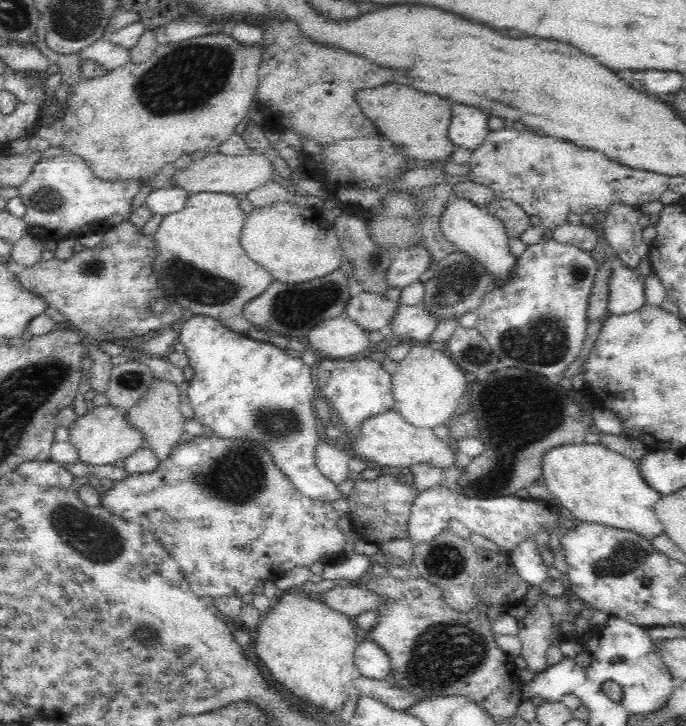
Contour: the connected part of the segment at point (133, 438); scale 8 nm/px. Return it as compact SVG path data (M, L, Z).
M89 407L84 416L80 416L67 427L68 444L75 446L80 463L91 466L113 465L117 460L125 460L127 456L134 454L142 438L141 432L132 428L125 419L125 412L116 408Z

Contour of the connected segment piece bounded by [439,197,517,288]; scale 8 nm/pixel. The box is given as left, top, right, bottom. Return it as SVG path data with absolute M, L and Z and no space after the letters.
M453 198L444 206L440 218L440 226L443 235L455 246L455 250L463 252L466 256L480 263L490 275L492 286L500 287L510 282L514 277L517 256L512 253L508 245L509 236L504 225L486 211L485 207L476 206L465 198Z

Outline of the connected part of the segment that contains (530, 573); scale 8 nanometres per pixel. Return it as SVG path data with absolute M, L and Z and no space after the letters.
M522 540L520 546L516 546L516 550L512 550L510 557L518 576L524 582L529 585L542 586L548 578L548 567L535 548L536 545L533 540Z

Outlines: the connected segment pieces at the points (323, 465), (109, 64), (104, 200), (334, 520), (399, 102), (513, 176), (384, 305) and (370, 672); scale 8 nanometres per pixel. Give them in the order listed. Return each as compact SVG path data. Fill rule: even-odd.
M322 437L317 444L314 459L316 469L330 483L336 485L350 479L349 471L350 456L336 443L328 442Z
M107 38L95 40L77 52L79 62L95 62L107 71L129 62L129 50L112 44Z
M69 150L60 157L38 161L28 178L19 186L18 196L25 204L23 219L27 226L27 234L43 241L61 241L69 238L76 239L90 233L104 233L124 219L128 219L131 214L130 202L140 192L142 184L142 180L120 180L120 182L100 180L91 170L88 170L82 158Z
M213 434L211 437L198 436L190 442L180 442L168 456L169 458L159 464L156 470L144 474L132 474L127 478L117 481L111 489L102 492L100 497L100 505L104 507L110 514L120 516L125 520L135 522L138 526L144 527L154 538L164 547L164 550L176 562L180 568L180 574L184 580L188 582L189 589L192 594L198 598L211 596L212 598L222 598L224 596L244 596L250 593L253 588L262 581L275 581L282 573L288 572L293 568L300 566L309 567L318 561L332 561L337 557L347 553L346 533L338 527L338 511L332 509L330 503L319 501L315 498L304 496L300 491L296 490L292 483L278 471L278 467L274 466L270 455L261 450L261 446L254 446L249 440L231 440L231 438L220 438Z
M394 84L358 90L354 98L376 130L390 137L396 149L408 158L426 162L441 161L454 152L455 146L448 140L447 135L451 122L448 100L436 94L422 94L414 88Z
M510 124L500 130L489 131L486 140L470 153L465 165L468 166L468 172L465 174L468 182L487 186L492 190L495 200L508 199L515 202L535 222L552 231L566 224L568 214L572 212L582 217L590 213L593 207L607 210L612 204L640 208L646 203L658 201L662 192L669 189L669 177L665 174L636 170L614 162L596 150L588 150L558 138L537 136L532 129L520 132Z
M354 290L342 312L368 333L384 331L390 324L390 317L400 305L393 300L384 300L380 293Z
M362 638L355 650L357 675L372 680L384 680L391 672L389 656L372 641Z

